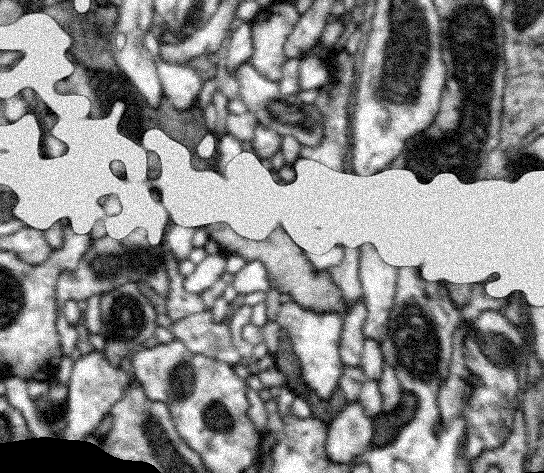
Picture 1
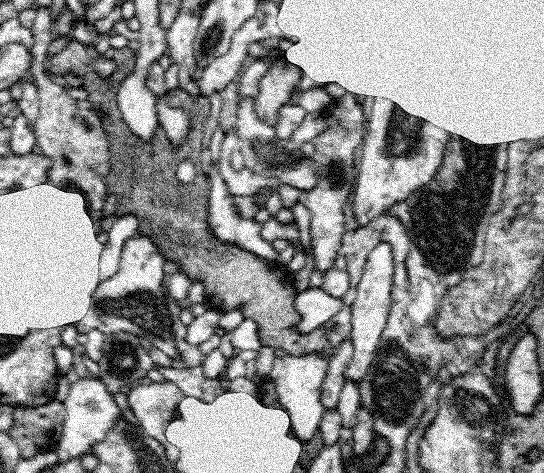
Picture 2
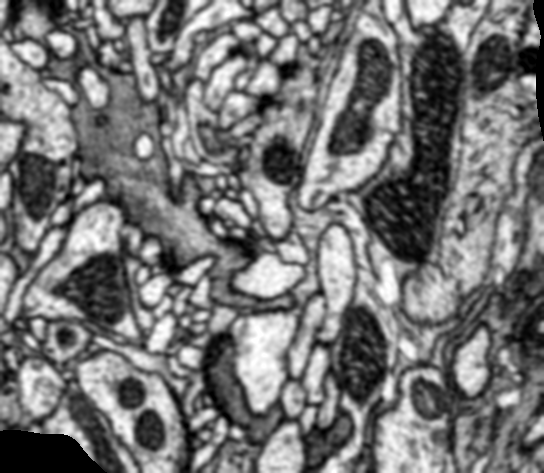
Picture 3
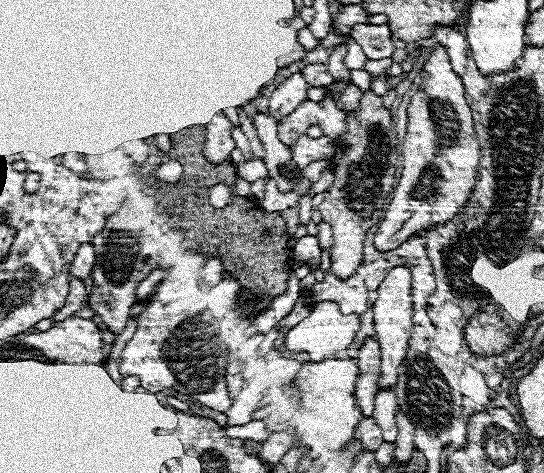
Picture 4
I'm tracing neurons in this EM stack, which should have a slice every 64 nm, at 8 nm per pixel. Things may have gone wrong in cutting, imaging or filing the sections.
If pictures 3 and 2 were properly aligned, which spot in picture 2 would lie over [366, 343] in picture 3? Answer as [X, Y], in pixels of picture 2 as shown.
[396, 364]

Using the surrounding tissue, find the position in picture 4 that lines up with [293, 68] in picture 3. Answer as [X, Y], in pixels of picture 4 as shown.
[363, 116]

